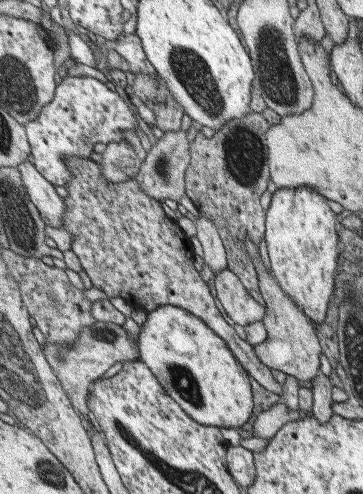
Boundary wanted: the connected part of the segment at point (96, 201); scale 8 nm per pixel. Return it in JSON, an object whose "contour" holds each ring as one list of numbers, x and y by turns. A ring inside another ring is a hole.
{"contour":[[75,156,64,160,72,171,73,179,66,186,69,195,65,198,67,209,62,227,72,234,72,250,78,255,82,269,92,280,92,285,104,291,110,298,123,297,133,307,138,303,145,312,154,311,160,305,174,305,188,310,206,322,227,343,236,359,262,387,284,396,284,386,272,376,270,367,260,361,255,347,247,340,242,340,234,326,230,326,228,320,222,316,208,282,202,276,198,280,198,270,194,268,194,260,190,258,192,250,186,242,186,234,176,220,168,218,170,212,166,206,152,195,146,194,143,186,134,179,119,183,106,180,101,164,89,158]]}

